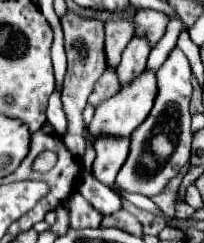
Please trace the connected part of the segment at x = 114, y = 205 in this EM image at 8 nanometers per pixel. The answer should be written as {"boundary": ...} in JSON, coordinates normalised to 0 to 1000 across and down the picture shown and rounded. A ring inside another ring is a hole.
{"boundary":[[[426,514],[412,523],[407,564],[422,576],[422,626],[402,650],[402,749],[382,770],[382,786],[441,840],[461,840],[471,864],[490,864],[510,881],[549,881],[549,872],[598,856],[588,807],[569,790],[529,782],[529,765],[510,765],[500,749],[461,741],[461,724],[446,712],[446,679],[471,630],[456,601],[436,588]]]}

